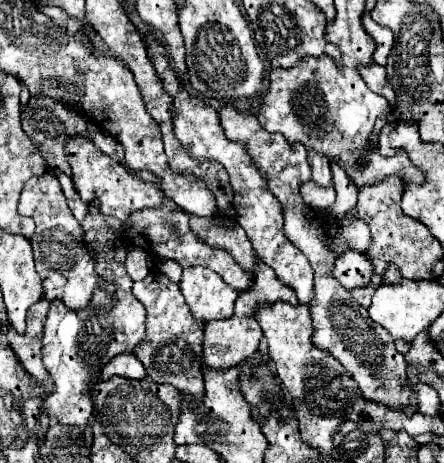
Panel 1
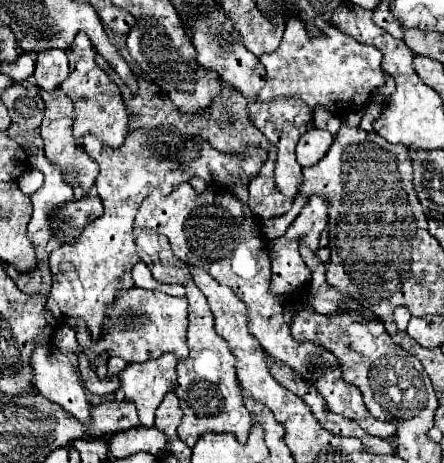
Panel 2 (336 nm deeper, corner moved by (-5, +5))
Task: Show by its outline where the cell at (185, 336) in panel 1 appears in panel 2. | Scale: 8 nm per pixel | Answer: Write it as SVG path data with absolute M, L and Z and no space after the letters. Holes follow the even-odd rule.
M133 287L133 291L125 291L125 295L117 295L117 303L109 305L109 323L105 323L105 335L99 341L93 341L89 331L85 331L85 327L77 327L77 341L81 351L87 355L87 359L91 361L91 367L97 367L97 359L103 355L107 357L121 357L127 363L141 363L141 361L149 361L151 357L159 357L163 353L173 353L177 359L183 359L189 355L187 351L187 299L185 297L171 297L165 295L161 291L147 291L147 289L139 289Z

